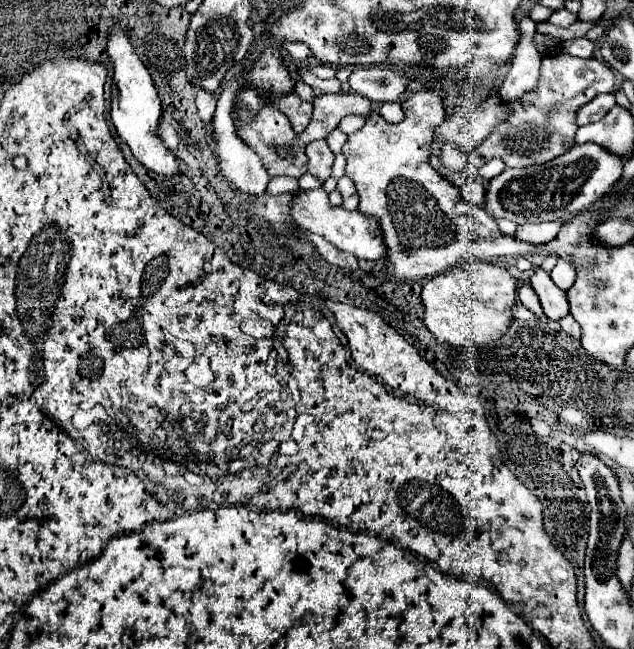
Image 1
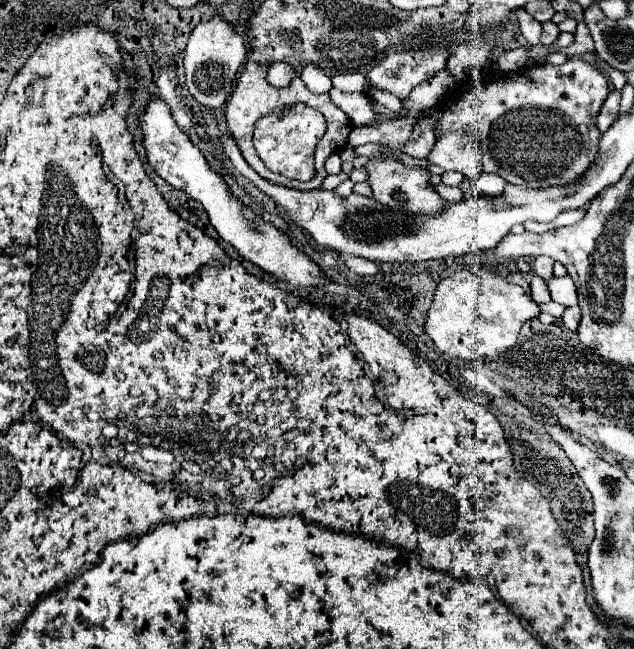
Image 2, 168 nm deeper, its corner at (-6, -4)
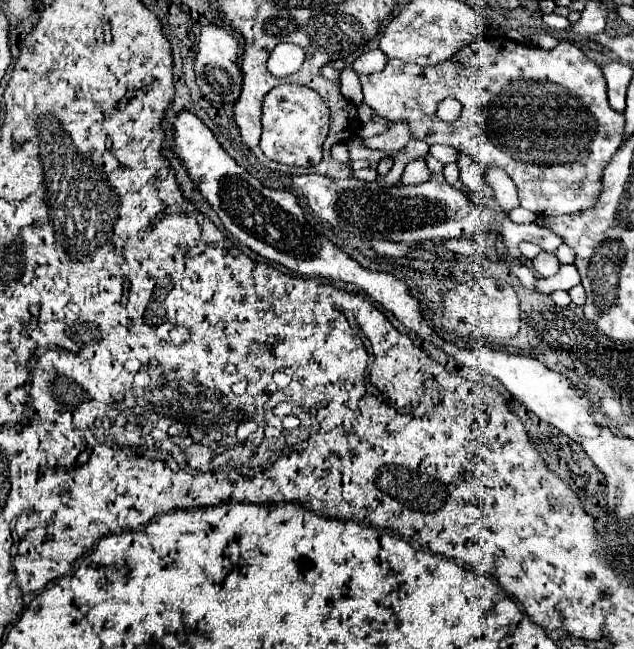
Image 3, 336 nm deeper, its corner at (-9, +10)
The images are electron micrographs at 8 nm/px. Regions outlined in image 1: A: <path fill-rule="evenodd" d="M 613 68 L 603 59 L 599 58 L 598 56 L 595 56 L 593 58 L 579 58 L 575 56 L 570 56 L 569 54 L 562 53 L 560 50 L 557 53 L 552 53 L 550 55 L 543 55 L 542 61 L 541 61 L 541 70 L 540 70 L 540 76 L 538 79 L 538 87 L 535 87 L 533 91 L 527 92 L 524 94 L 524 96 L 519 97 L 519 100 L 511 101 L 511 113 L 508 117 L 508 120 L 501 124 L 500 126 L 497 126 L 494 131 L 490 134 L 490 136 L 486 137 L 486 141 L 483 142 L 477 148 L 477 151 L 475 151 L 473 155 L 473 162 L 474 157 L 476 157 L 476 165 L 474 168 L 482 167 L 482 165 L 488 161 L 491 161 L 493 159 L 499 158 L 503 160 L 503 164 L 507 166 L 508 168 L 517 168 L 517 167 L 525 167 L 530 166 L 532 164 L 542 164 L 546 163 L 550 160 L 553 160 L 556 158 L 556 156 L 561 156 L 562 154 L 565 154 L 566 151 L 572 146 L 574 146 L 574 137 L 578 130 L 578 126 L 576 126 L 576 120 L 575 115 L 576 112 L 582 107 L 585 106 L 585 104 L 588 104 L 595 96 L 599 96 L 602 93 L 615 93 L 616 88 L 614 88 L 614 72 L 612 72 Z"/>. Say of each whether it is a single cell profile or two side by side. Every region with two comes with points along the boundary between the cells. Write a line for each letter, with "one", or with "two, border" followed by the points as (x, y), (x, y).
A: one

